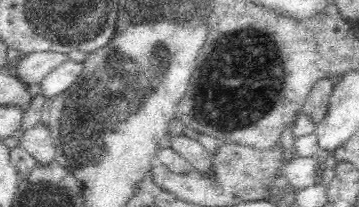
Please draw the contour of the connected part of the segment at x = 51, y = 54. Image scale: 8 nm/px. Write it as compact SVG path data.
M56 51L32 52L20 57L16 63L17 79L27 85L40 84L44 77L68 61L66 53Z

